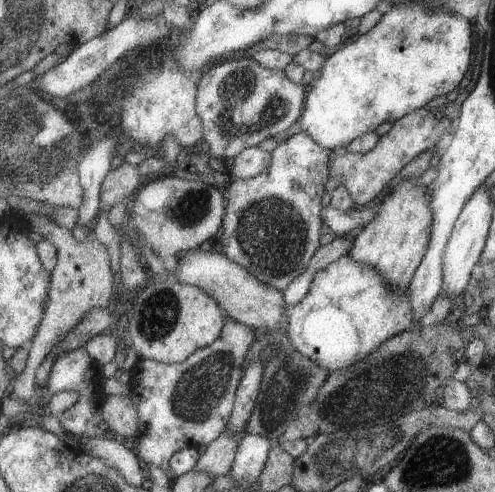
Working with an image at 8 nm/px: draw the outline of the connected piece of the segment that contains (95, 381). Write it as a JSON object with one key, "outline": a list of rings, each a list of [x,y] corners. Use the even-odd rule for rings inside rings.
{"outline":[[[79,347],[56,355],[50,367],[48,380],[43,383],[43,387],[39,391],[42,401],[55,394],[56,391],[74,390],[77,392],[77,401],[60,414],[58,420],[65,433],[76,438],[79,442],[86,438],[107,436],[107,424],[103,422],[103,414],[101,414],[101,404],[106,397],[101,390],[101,384],[99,384],[101,378],[102,375],[100,369],[97,368],[97,362],[83,350],[83,347]]]}

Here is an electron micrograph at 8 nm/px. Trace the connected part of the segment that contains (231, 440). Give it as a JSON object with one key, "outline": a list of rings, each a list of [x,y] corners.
{"outline":[[[227,430],[223,431],[209,446],[206,445],[204,454],[199,455],[195,470],[207,472],[209,476],[229,475],[229,469],[233,462],[239,440],[246,432],[239,432],[237,436],[231,436]]]}

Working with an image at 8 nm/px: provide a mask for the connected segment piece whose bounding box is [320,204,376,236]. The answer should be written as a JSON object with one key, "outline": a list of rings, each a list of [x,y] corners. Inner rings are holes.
{"outline":[[[330,204],[323,206],[320,211],[323,224],[336,236],[345,235],[352,228],[362,228],[375,214],[375,208],[335,210]]]}

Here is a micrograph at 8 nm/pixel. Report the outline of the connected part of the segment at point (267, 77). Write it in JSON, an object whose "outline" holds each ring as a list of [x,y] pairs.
{"outline":[[[250,56],[209,65],[204,69],[195,97],[207,154],[231,162],[239,152],[286,131],[303,110],[306,88],[293,83],[281,70],[269,70]]]}

